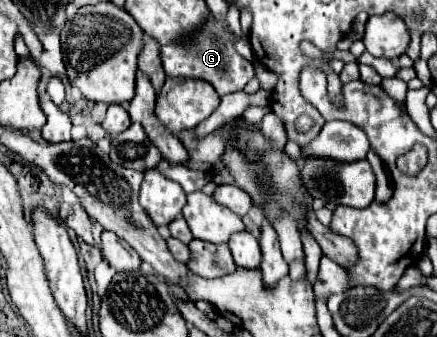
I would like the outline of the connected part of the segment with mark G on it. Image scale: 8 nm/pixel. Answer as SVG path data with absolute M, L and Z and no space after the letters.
M213 17L207 19L203 29L199 29L187 45L165 45L161 47L161 61L167 77L181 77L181 79L203 79L209 81L215 91L223 97L233 91L241 91L247 81L255 75L253 65L243 59L233 45L229 45L229 37L235 37L229 29L221 29Z

